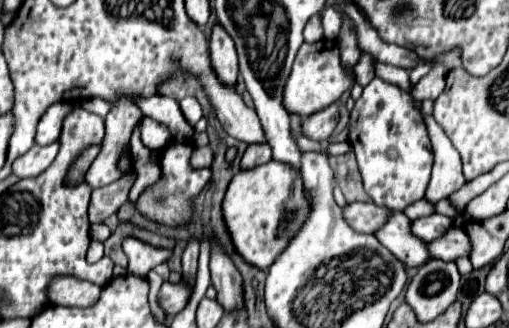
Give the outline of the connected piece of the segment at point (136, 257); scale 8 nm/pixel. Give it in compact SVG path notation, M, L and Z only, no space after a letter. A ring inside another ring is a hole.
M124 239L124 247L126 247L126 255L128 255L128 273L130 275L140 275L146 277L156 265L164 263L170 257L170 251L166 249L156 249L148 243L142 243L138 239Z

